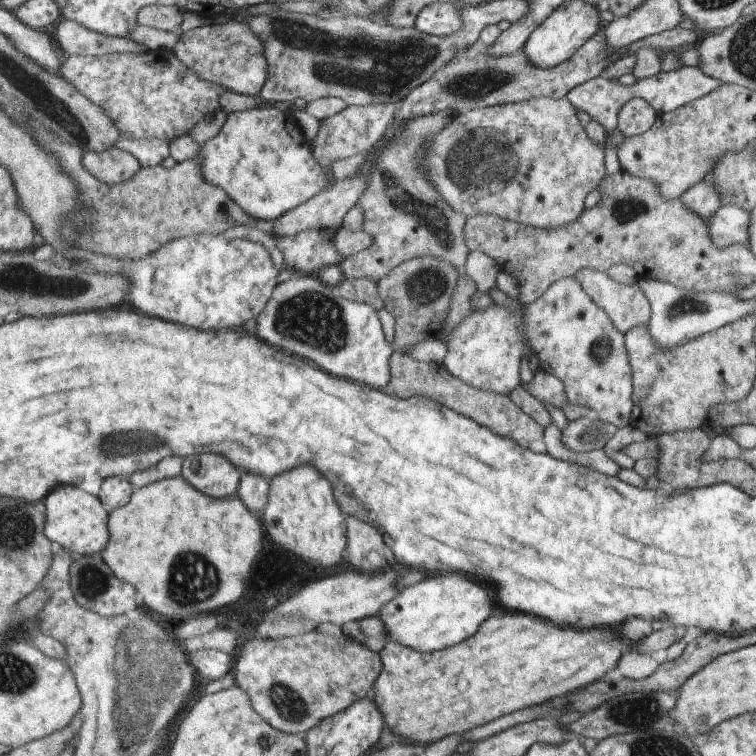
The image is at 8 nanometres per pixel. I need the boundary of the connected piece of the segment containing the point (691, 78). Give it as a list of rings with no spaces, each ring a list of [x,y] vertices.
[[[679,66],[677,70],[671,70],[671,72],[659,72],[659,74],[655,74],[655,76],[651,76],[651,78],[643,78],[643,80],[637,80],[635,84],[631,84],[631,86],[623,86],[623,84],[619,84],[617,80],[607,80],[607,78],[603,78],[601,74],[597,76],[597,78],[593,78],[593,80],[587,80],[585,84],[581,84],[581,86],[577,86],[577,88],[573,88],[565,98],[569,100],[569,104],[579,112],[579,110],[583,110],[589,118],[591,118],[591,122],[597,122],[597,124],[601,124],[603,128],[605,128],[605,132],[607,132],[607,144],[603,144],[603,166],[605,166],[605,174],[613,174],[613,172],[619,172],[619,160],[617,160],[617,146],[613,146],[613,132],[617,130],[617,112],[619,112],[619,108],[625,104],[625,102],[629,102],[629,100],[633,100],[633,98],[637,98],[637,100],[643,100],[643,102],[647,102],[655,112],[657,112],[657,116],[659,114],[667,114],[667,112],[673,112],[675,108],[679,108],[679,106],[683,106],[683,104],[687,104],[687,102],[691,102],[691,100],[697,100],[697,98],[701,98],[701,96],[705,96],[705,94],[709,94],[709,92],[713,92],[713,90],[717,90],[721,86],[721,82],[719,80],[713,80],[713,78],[709,78],[707,74],[703,74],[699,68],[687,68],[687,66]]]

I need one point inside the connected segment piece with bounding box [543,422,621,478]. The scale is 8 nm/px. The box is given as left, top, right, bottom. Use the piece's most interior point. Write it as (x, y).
(598, 460)

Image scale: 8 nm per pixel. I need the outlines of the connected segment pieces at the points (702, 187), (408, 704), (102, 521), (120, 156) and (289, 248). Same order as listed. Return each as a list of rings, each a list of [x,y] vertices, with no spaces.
[[[705,178],[703,182],[691,186],[685,194],[681,194],[681,200],[691,212],[709,222],[711,216],[721,208],[721,190],[713,182],[713,178]]]
[[[505,612],[495,614],[487,624],[483,624],[483,632],[475,632],[473,638],[467,638],[451,648],[441,652],[425,654],[401,642],[389,640],[381,650],[383,656],[383,674],[375,686],[375,698],[387,716],[387,730],[399,734],[401,738],[415,740],[417,744],[429,746],[429,742],[443,740],[449,734],[459,734],[469,728],[483,726],[495,718],[505,714],[525,710],[537,704],[543,704],[549,698],[571,694],[589,684],[605,678],[609,670],[617,668],[617,662],[623,654],[635,652],[639,642],[631,642],[621,634],[621,628],[593,628],[593,630],[575,630],[553,626],[549,620],[539,616]]]
[[[63,486],[57,488],[47,498],[45,506],[47,506],[47,536],[73,556],[93,556],[105,552],[107,546],[111,544],[109,512],[103,500],[95,498],[93,494],[75,486]]]
[[[117,146],[103,154],[85,152],[83,164],[95,178],[99,178],[105,184],[123,184],[123,182],[131,180],[143,168],[143,164],[139,162],[137,156],[133,156],[131,152],[125,152]]]
[[[311,230],[299,236],[277,236],[279,248],[285,252],[289,268],[299,270],[299,274],[315,274],[319,268],[337,264],[341,266],[339,252],[333,246],[335,230]]]

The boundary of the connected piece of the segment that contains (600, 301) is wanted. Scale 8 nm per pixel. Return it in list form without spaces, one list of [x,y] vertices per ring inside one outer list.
[[[583,268],[573,276],[587,296],[607,312],[613,326],[627,334],[635,326],[643,326],[651,318],[651,306],[641,288],[613,282],[605,272]]]

